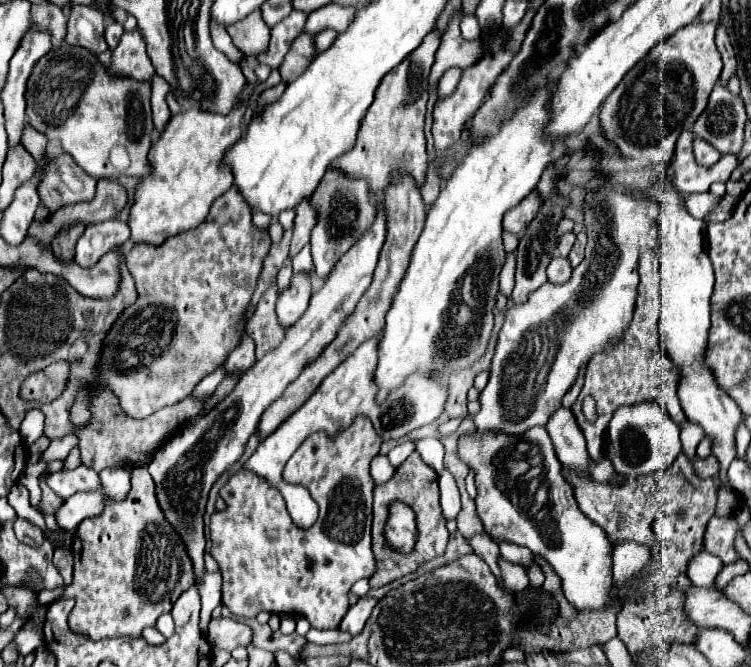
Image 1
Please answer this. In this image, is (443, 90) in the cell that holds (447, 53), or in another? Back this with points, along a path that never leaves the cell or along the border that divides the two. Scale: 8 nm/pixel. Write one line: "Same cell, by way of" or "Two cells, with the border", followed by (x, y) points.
Two cells, with the border (437, 89), (440, 78), (444, 75), (444, 72), (448, 70), (448, 68), (457, 66), (463, 69)

